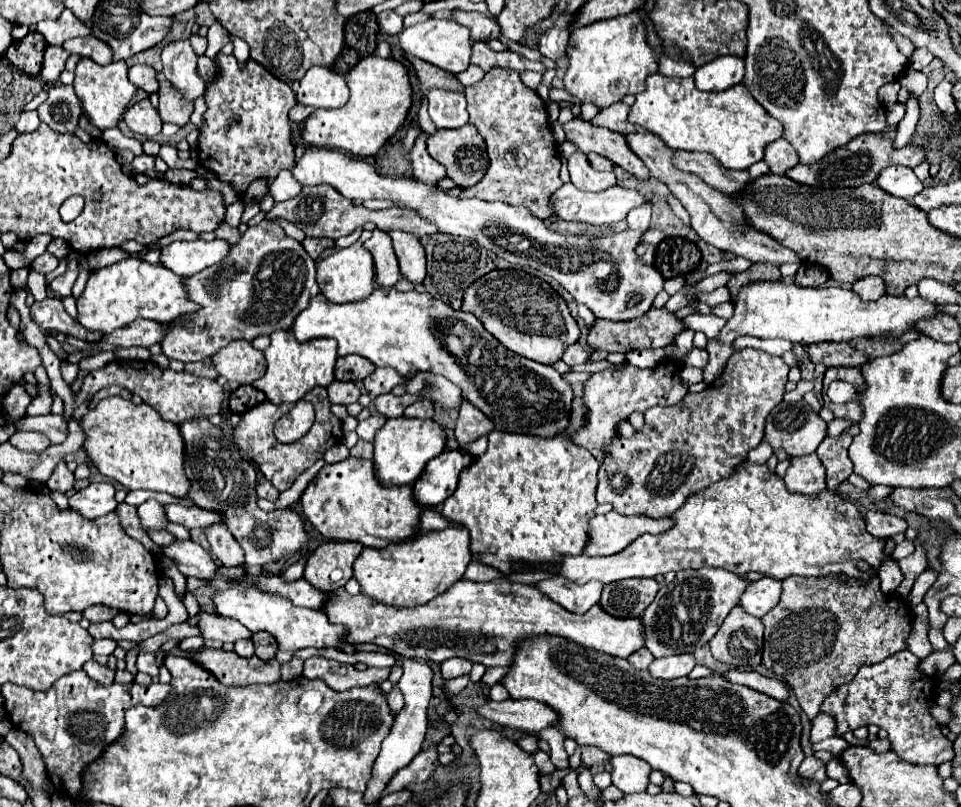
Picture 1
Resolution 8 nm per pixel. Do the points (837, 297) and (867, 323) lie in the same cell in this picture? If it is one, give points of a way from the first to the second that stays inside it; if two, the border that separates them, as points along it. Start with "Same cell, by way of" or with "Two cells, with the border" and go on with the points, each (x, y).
Same cell, by way of (847, 316)

